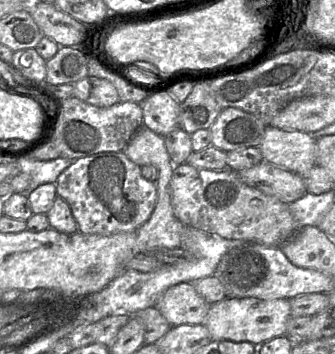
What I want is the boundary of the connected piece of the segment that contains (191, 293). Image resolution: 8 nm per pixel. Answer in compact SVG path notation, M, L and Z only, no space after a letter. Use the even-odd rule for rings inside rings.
M179 283L168 288L156 304L172 327L202 324L210 306L197 293L193 283Z

